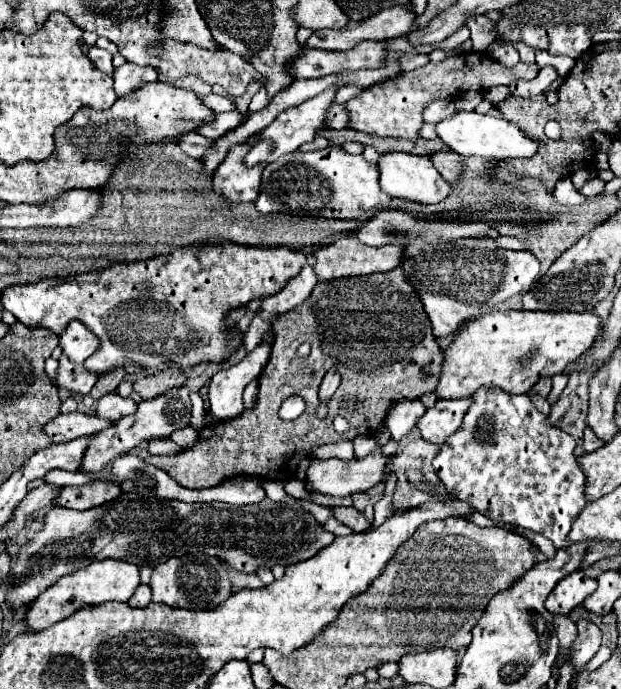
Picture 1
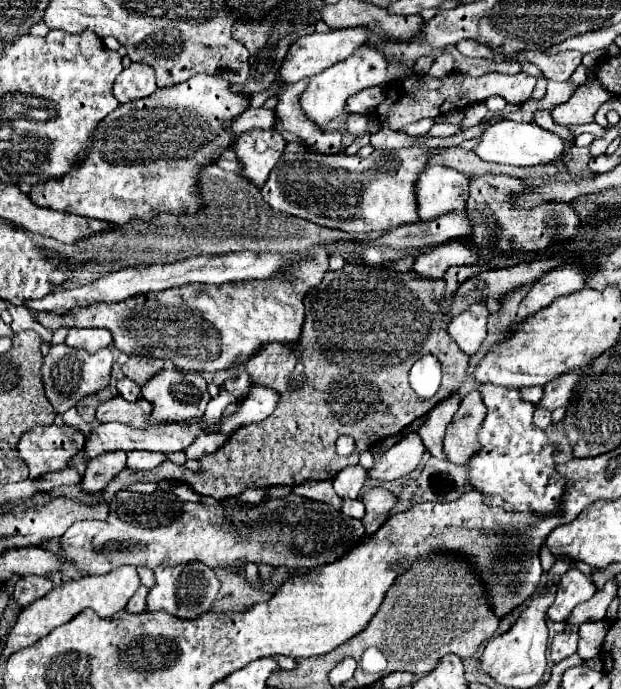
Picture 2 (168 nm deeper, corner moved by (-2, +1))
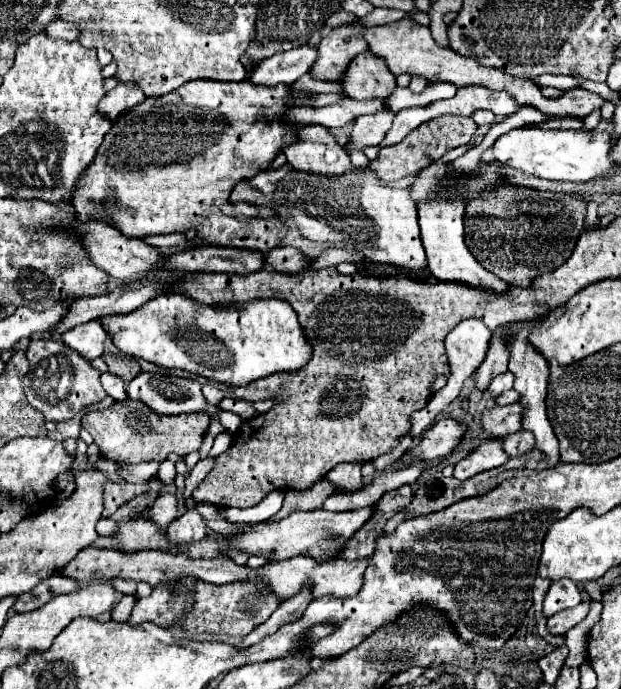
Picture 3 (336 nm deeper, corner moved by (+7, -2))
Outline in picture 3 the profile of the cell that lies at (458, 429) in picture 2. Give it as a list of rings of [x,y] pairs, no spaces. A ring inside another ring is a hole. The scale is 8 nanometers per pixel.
[[[488,437],[488,439],[482,439],[476,449],[466,453],[466,457],[454,465],[454,477],[464,481],[480,471],[504,465],[506,461],[508,461],[508,455],[504,451],[504,439]]]

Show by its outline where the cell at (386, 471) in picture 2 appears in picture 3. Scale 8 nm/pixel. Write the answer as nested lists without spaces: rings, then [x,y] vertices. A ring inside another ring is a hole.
[[[442,419],[442,421],[436,421],[426,433],[424,437],[416,443],[416,447],[412,447],[410,451],[406,451],[402,455],[400,461],[396,461],[396,469],[398,467],[406,467],[408,463],[412,463],[414,459],[416,461],[430,461],[430,459],[440,459],[440,457],[446,457],[454,447],[456,443],[460,441],[464,433],[464,427],[454,421],[454,419]]]

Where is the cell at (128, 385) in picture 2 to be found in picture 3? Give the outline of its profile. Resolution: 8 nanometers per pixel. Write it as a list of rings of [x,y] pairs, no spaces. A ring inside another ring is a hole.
[[[102,373],[102,387],[106,389],[106,393],[110,397],[114,397],[114,401],[126,401],[128,399],[124,381],[112,373]]]

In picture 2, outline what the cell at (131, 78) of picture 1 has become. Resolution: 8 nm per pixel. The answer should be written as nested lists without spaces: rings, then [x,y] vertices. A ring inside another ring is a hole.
[[[135,62],[129,68],[125,68],[113,84],[115,98],[121,104],[137,98],[147,98],[155,90],[157,90],[155,70],[151,70],[147,64],[141,64],[141,62]]]

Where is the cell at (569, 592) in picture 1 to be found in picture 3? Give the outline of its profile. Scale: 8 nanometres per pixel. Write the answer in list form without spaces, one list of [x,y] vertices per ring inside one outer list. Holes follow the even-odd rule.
[[[560,579],[560,581],[552,581],[546,599],[544,599],[544,617],[552,617],[558,611],[576,607],[580,603],[580,589],[576,583],[572,583],[570,579]]]

